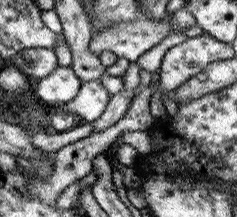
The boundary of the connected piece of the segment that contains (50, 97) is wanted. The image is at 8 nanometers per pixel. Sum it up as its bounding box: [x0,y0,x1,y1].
[34,67,82,106]

